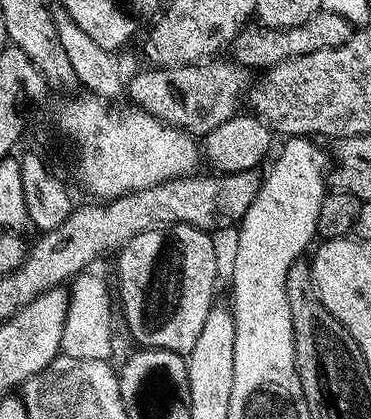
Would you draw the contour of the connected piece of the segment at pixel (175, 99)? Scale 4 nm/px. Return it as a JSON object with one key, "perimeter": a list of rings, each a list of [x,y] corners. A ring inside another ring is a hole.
{"perimeter":[[[201,61],[190,67],[155,67],[140,71],[136,76],[129,78],[126,83],[126,95],[135,106],[150,113],[158,121],[162,121],[171,127],[177,127],[179,131],[187,131],[193,137],[209,135],[218,125],[233,119],[241,110],[240,99],[245,98],[250,87],[249,68],[235,61],[228,63],[216,63],[220,61]]]}

